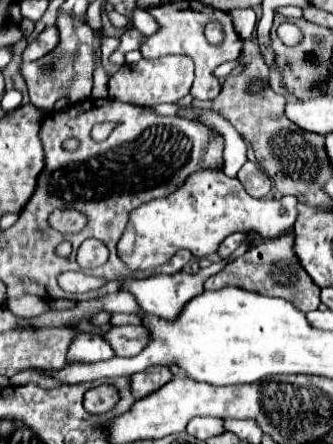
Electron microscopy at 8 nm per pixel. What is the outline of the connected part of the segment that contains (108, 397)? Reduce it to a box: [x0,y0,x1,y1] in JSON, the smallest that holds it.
[85,385,119,415]

